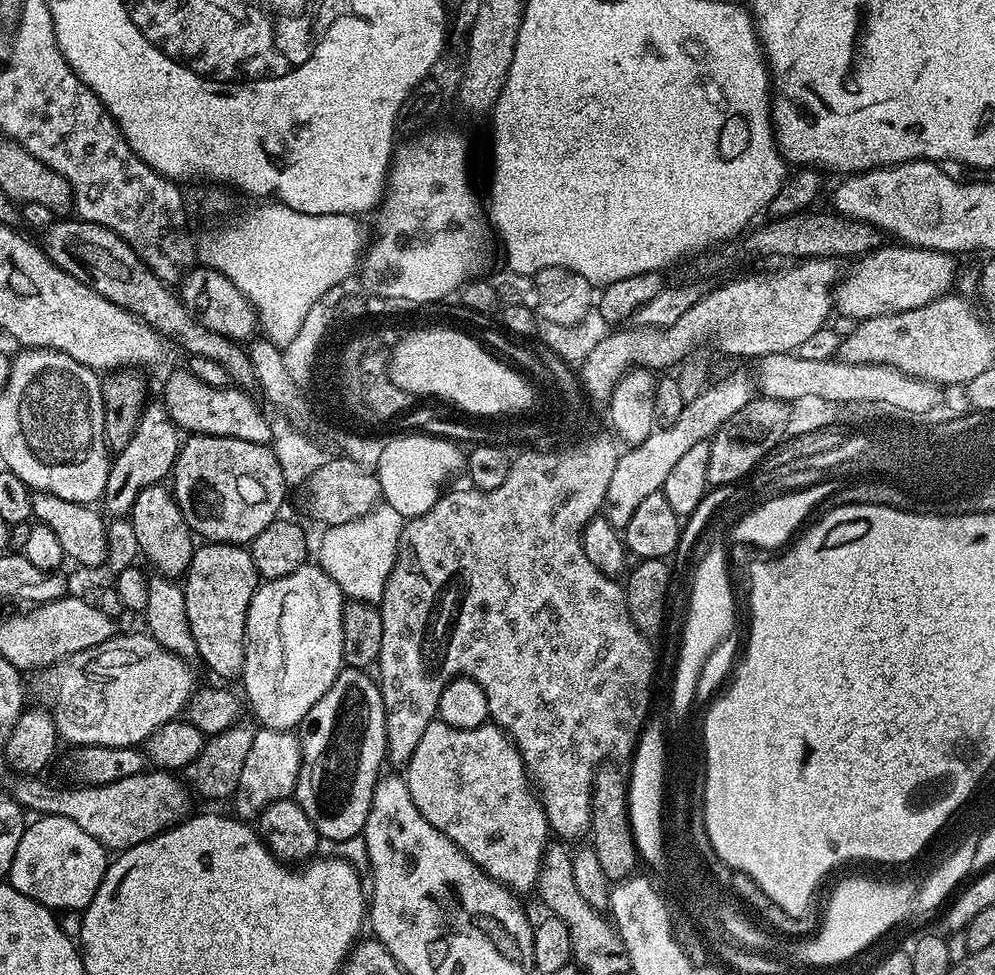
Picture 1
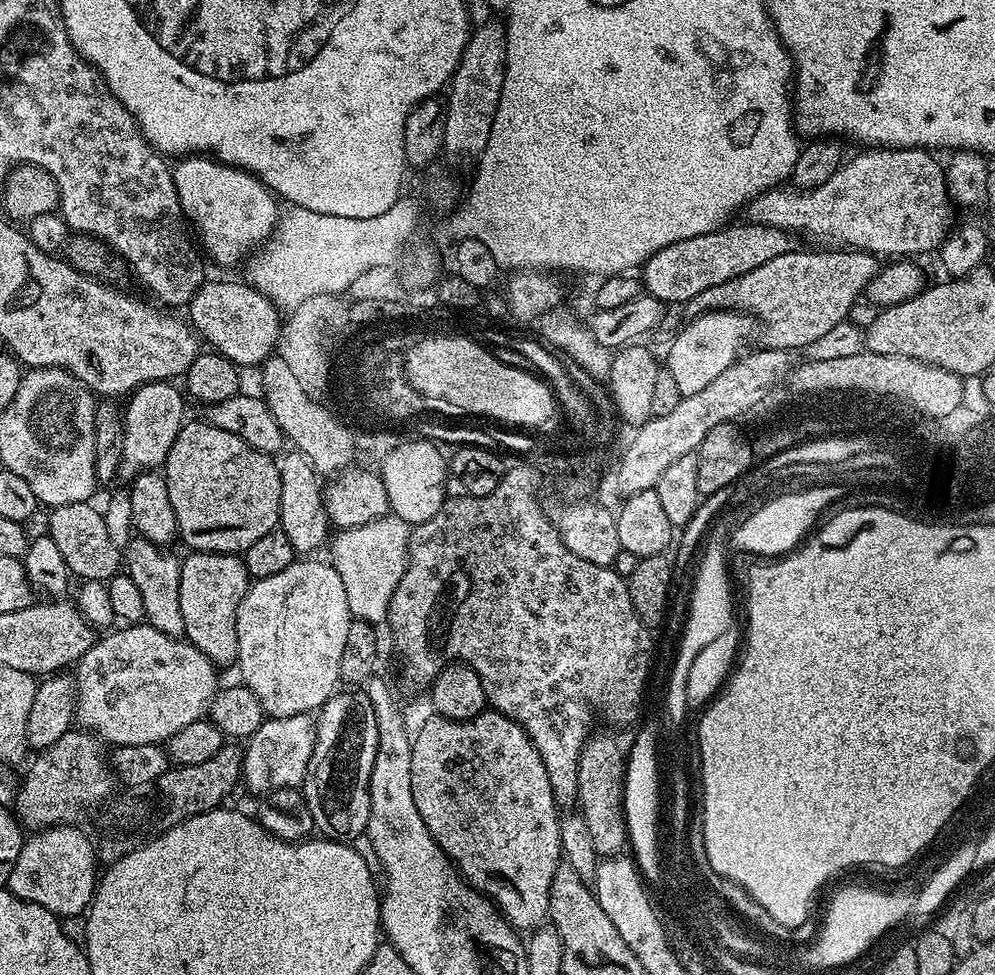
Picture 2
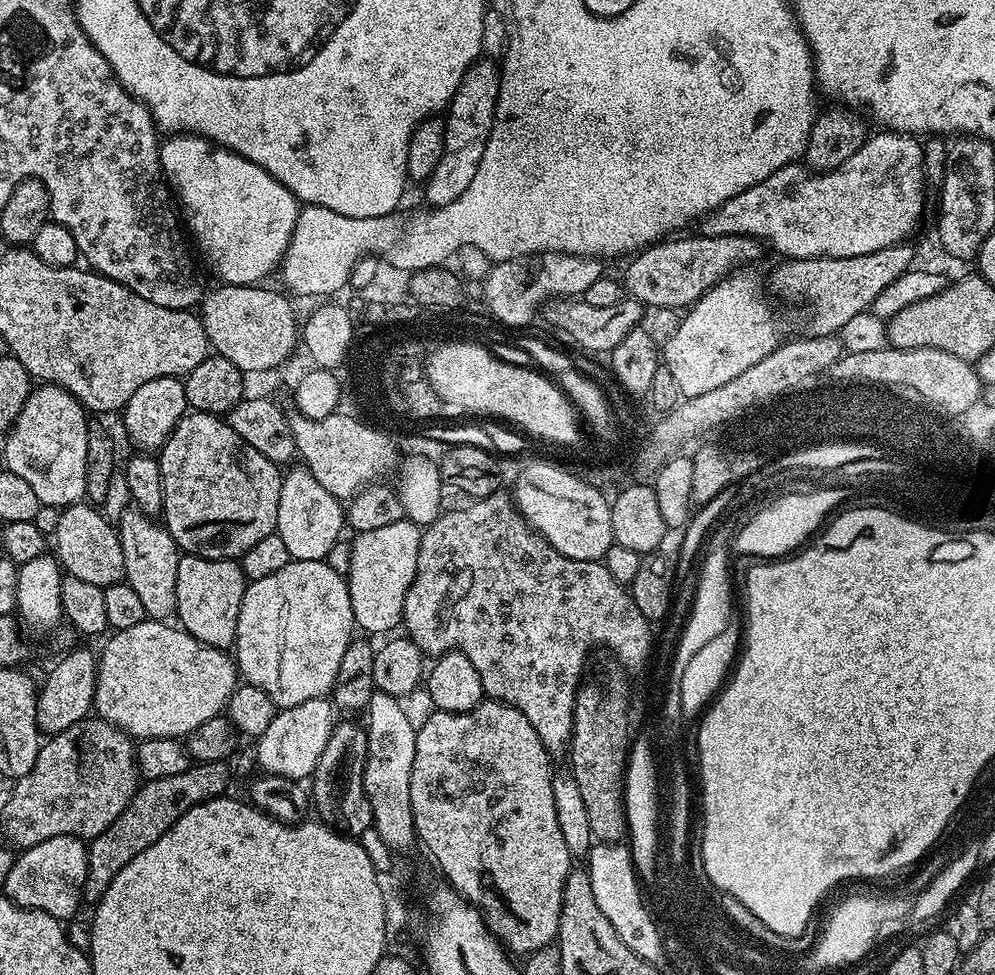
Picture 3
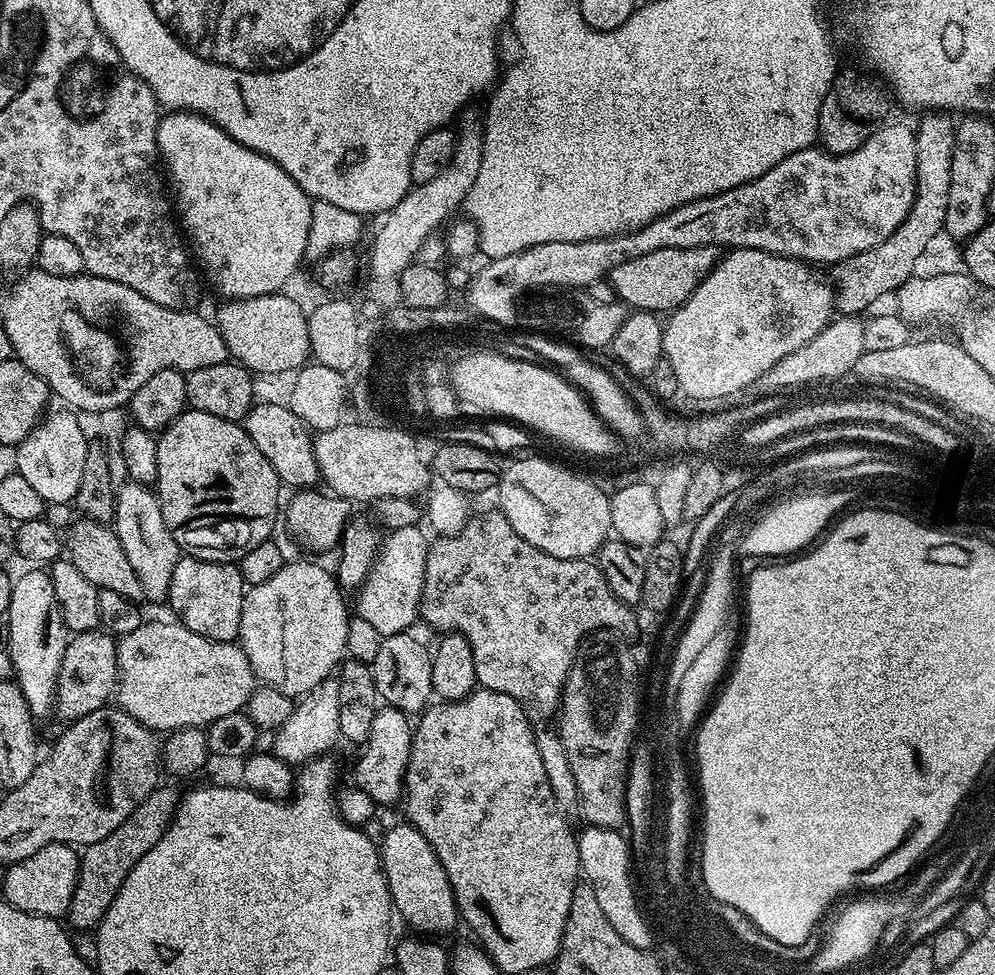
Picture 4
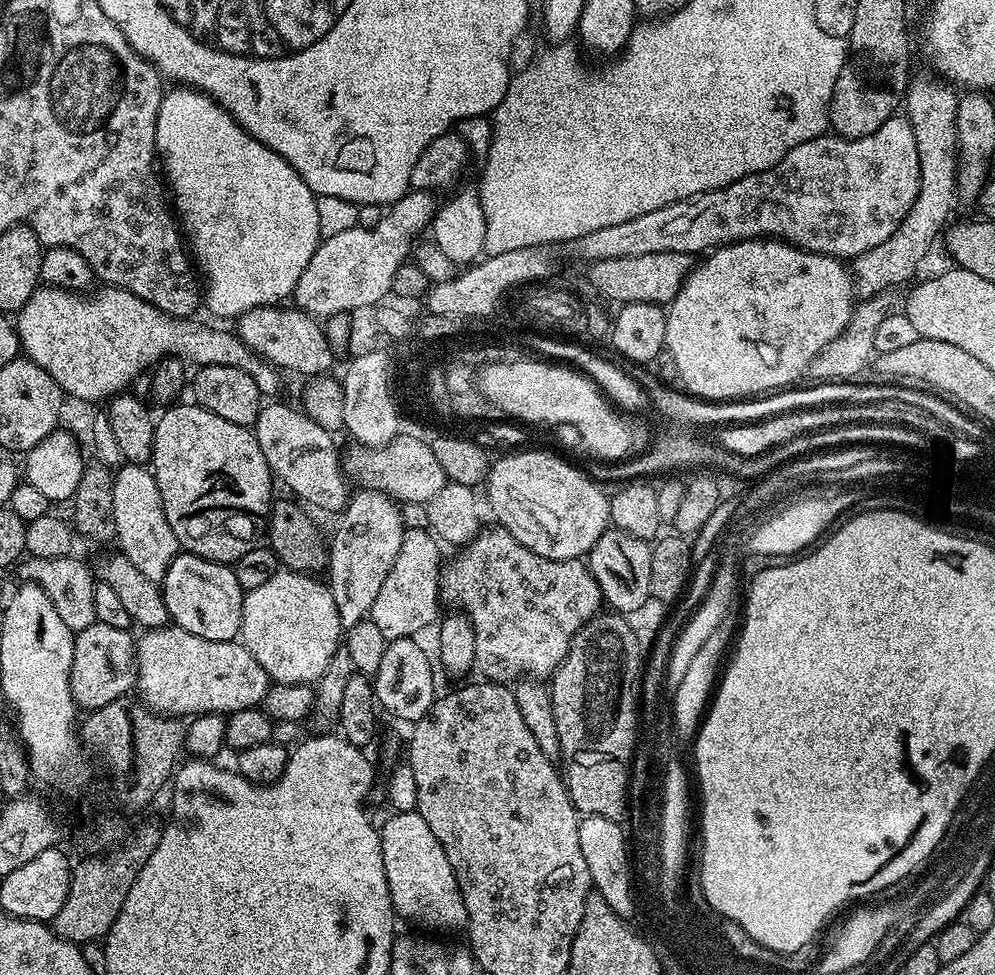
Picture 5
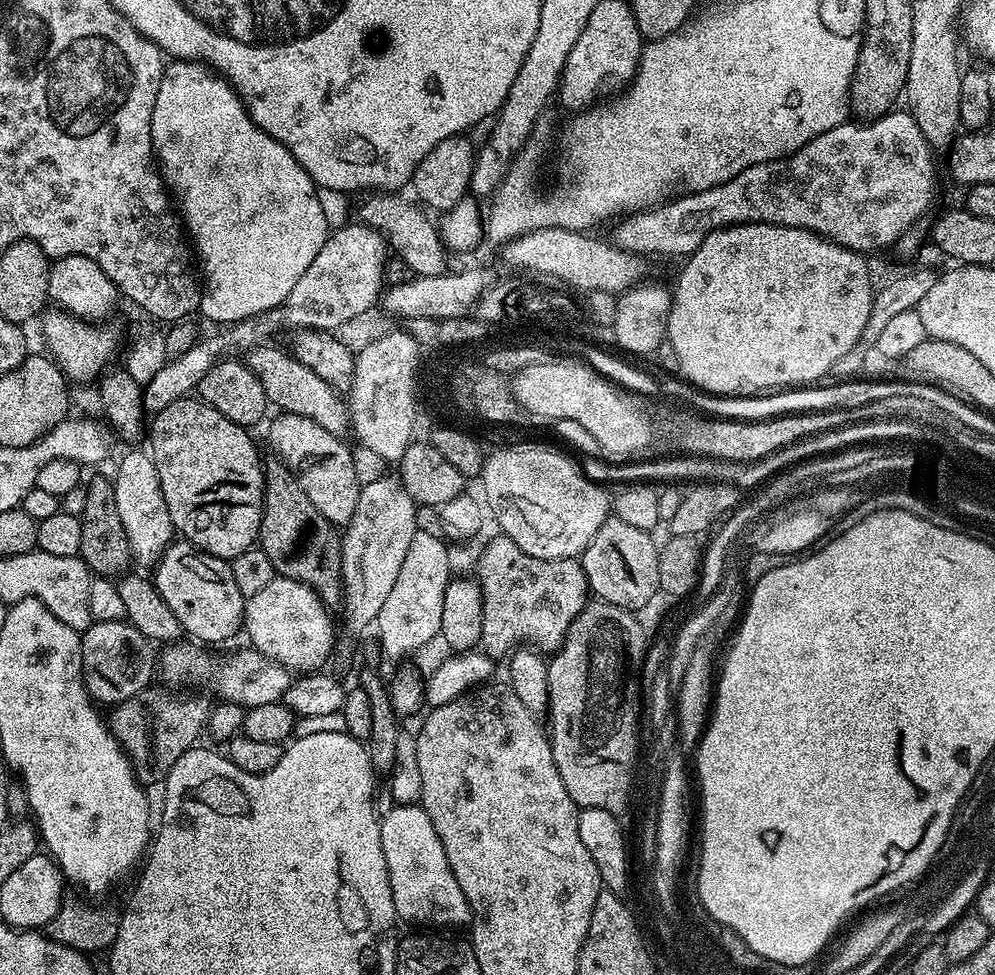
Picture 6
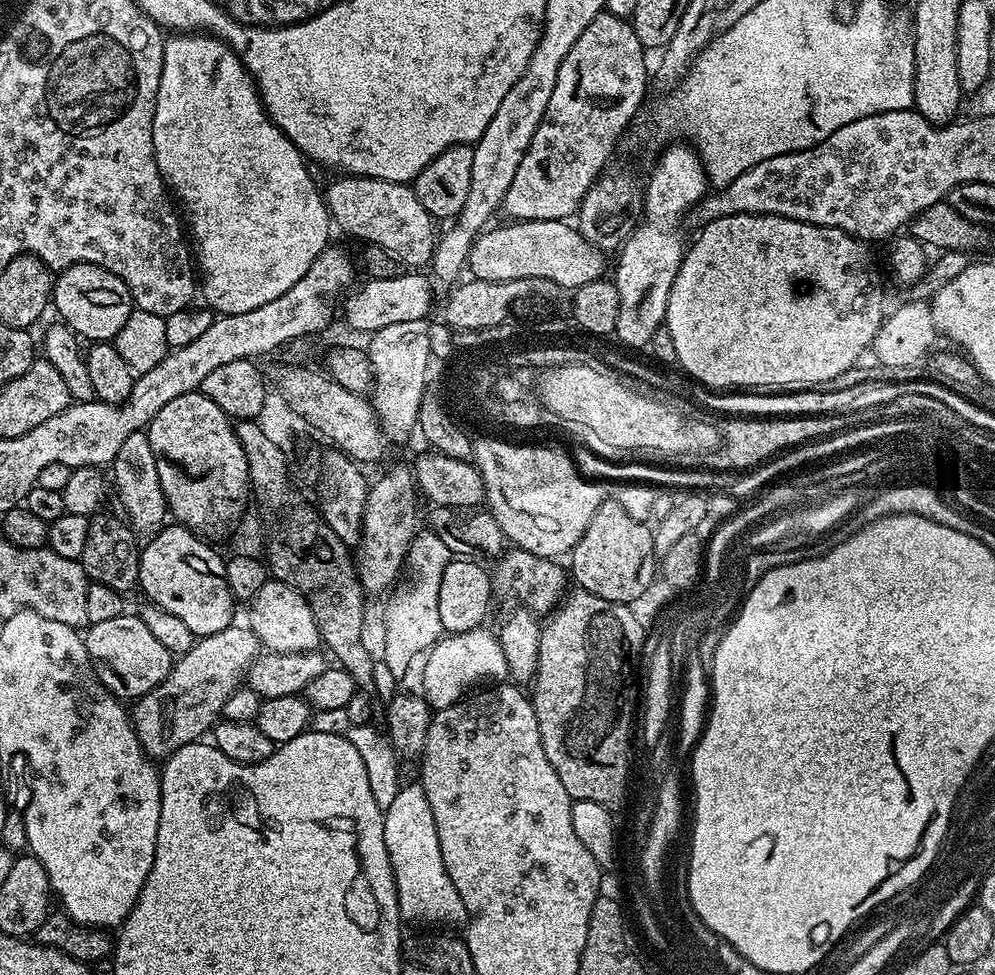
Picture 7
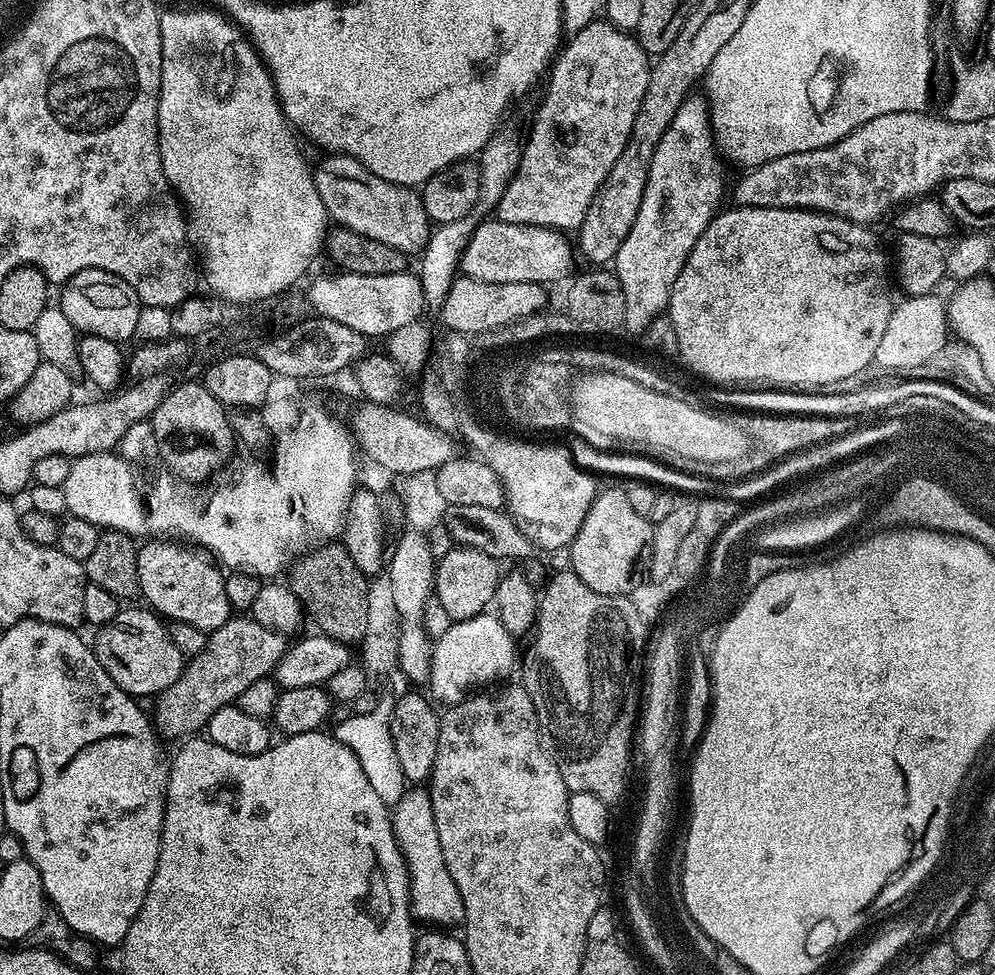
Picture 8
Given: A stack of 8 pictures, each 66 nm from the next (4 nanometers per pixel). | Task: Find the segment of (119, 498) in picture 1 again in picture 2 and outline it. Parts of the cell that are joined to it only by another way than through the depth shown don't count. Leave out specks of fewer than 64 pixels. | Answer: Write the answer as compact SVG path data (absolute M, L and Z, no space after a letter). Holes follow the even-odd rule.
M156 381L141 384L129 395L126 402L128 404L125 403L122 412L124 418L122 462L117 468L117 477L121 481L124 479L124 482L130 482L138 473L163 467L186 418L185 397L181 389L178 386L177 389L176 386L169 381Z

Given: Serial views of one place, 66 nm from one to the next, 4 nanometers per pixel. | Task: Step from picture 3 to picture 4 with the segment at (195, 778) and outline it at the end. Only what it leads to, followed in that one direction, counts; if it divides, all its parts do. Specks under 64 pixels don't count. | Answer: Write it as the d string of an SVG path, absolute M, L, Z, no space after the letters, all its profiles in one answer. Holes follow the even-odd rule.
M158 786L146 797L144 801L114 830L114 834L106 834L102 842L94 842L87 845L79 853L80 869L78 870L78 882L74 886L74 898L68 907L66 917L67 923L73 924L76 928L95 929L96 925L106 914L110 902L122 890L122 882L130 870L143 856L154 847L162 838L162 834L167 830L168 824L176 815L176 806L180 803L182 796L172 788Z

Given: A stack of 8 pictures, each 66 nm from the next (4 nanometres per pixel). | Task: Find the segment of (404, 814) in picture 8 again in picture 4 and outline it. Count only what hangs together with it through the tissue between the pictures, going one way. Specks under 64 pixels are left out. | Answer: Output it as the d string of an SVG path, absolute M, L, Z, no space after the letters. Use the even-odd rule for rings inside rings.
M404 822L390 826L380 842L380 853L393 909L399 917L401 915L412 927L430 936L439 936L452 929L456 922L459 923L459 909L445 868L438 862L433 848L418 829Z

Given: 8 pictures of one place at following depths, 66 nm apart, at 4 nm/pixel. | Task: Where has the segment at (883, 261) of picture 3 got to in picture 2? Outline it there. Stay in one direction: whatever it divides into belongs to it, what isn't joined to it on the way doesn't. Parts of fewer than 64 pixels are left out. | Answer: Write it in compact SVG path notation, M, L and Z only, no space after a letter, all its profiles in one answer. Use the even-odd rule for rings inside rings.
M817 249L781 254L749 273L703 290L686 304L687 315L701 316L713 310L751 314L764 327L759 341L763 347L786 353L791 353L792 348L807 349L831 327L847 319L850 308L880 269L879 259L873 253L859 249Z

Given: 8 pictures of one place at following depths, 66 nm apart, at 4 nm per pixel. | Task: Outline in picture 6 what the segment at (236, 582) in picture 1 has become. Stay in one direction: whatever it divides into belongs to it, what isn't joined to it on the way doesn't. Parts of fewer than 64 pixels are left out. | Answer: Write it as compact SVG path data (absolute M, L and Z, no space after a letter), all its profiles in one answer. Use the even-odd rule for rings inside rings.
M180 538L169 544L154 565L154 583L158 594L174 610L181 629L188 632L193 641L201 645L220 644L228 640L244 623L246 597L234 582L232 565L229 561L206 554L187 540Z

